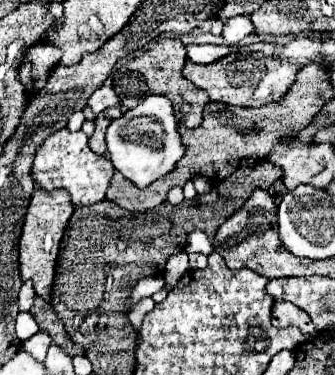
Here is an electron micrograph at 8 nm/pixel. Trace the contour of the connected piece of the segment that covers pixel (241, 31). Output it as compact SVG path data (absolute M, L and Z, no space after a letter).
M235 16L223 28L223 38L231 46L237 46L249 34L253 34L253 24L251 24L249 16Z

